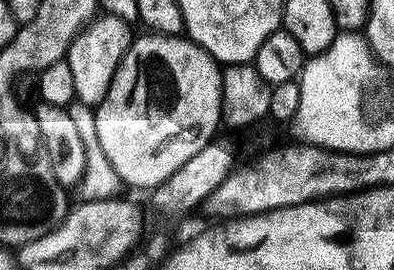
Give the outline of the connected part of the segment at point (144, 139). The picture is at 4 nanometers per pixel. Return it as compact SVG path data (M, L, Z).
M149 33L132 42L111 79L107 95L96 106L93 118L99 147L115 167L117 176L126 186L152 191L162 181L169 180L195 151L214 140L221 119L222 66L202 45L196 45L185 35L165 37L162 33Z

